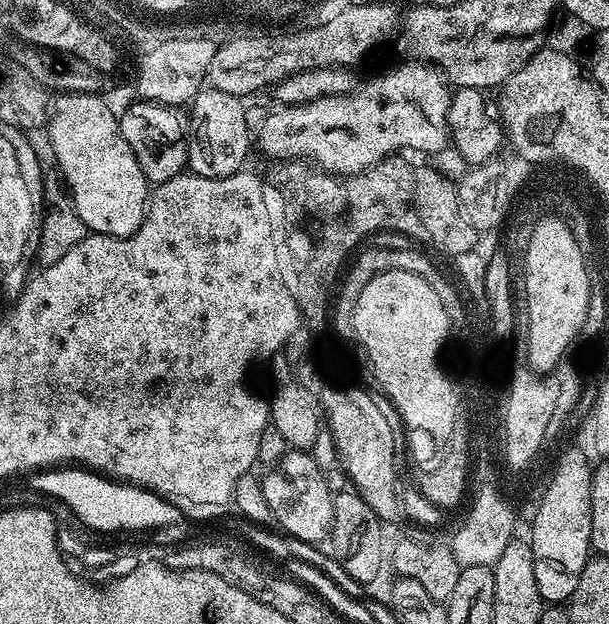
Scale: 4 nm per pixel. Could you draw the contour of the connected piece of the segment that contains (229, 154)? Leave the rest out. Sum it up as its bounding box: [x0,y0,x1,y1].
[188,87,252,177]

